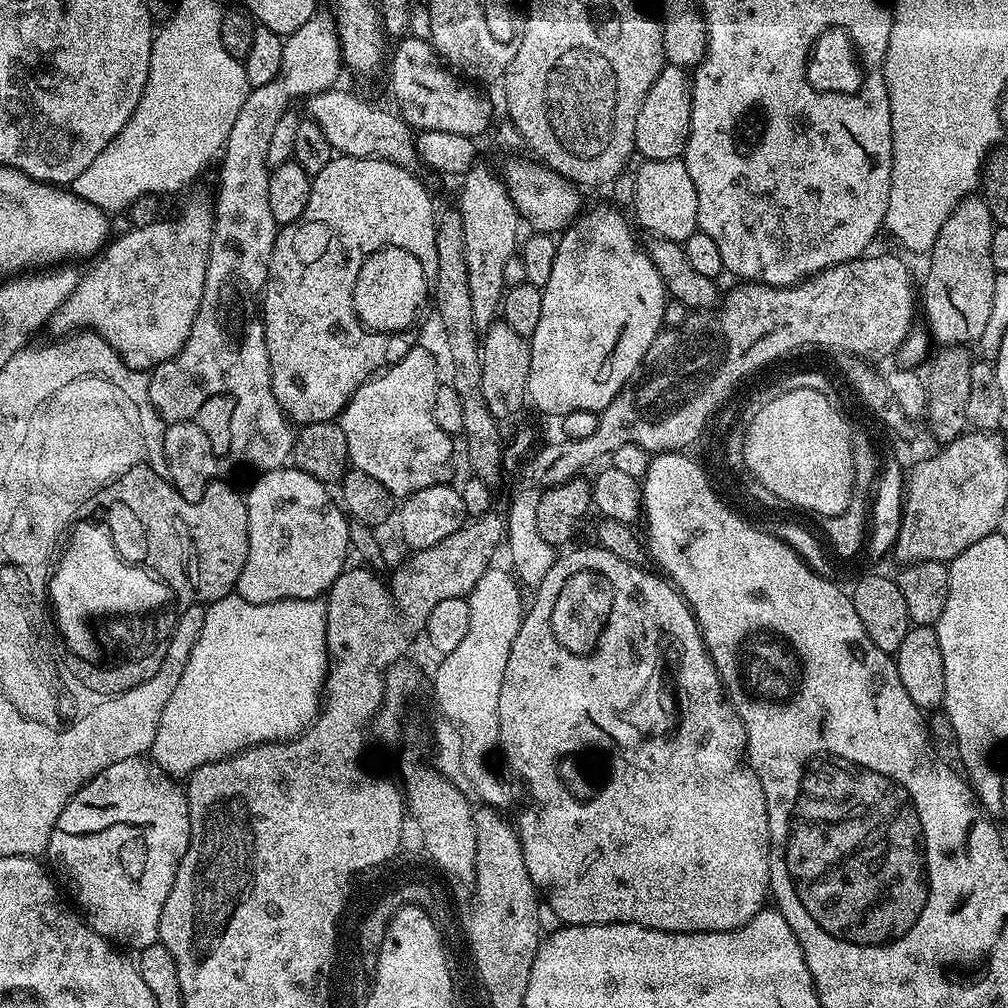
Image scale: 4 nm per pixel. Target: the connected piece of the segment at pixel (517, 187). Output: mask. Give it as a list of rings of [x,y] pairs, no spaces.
[[[508,160],[502,171],[503,182],[508,187],[514,206],[520,212],[520,219],[527,227],[529,224],[532,232],[563,233],[582,211],[581,189],[543,163],[528,160]]]

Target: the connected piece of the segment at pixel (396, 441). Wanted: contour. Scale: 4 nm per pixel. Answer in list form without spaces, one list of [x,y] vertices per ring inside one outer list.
[[[412,347],[396,364],[390,364],[379,374],[358,386],[338,417],[342,434],[346,434],[348,459],[351,467],[370,474],[377,482],[382,482],[386,490],[397,498],[426,490],[426,486],[449,483],[452,476],[453,437],[434,422],[434,394],[442,383],[440,368],[428,348]]]

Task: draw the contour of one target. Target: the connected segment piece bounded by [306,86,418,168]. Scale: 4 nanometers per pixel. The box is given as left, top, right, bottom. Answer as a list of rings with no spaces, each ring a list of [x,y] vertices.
[[[333,86],[307,97],[307,115],[318,126],[322,126],[322,134],[330,141],[333,153],[354,158],[370,158],[389,160],[404,168],[412,168],[417,163],[416,145],[413,131],[403,116],[395,111],[387,112],[384,108],[375,108],[367,104],[352,92],[341,86]]]

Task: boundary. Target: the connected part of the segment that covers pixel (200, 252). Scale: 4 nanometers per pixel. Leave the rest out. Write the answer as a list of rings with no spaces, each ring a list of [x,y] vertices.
[[[192,200],[184,208],[184,216],[173,220],[156,220],[141,228],[132,228],[125,236],[111,241],[95,257],[92,269],[81,275],[76,289],[62,306],[58,306],[50,321],[50,328],[56,334],[71,334],[77,330],[91,330],[122,357],[130,367],[137,370],[151,370],[169,360],[186,342],[190,326],[202,306],[208,251],[212,241],[212,218],[214,208],[204,200]]]

